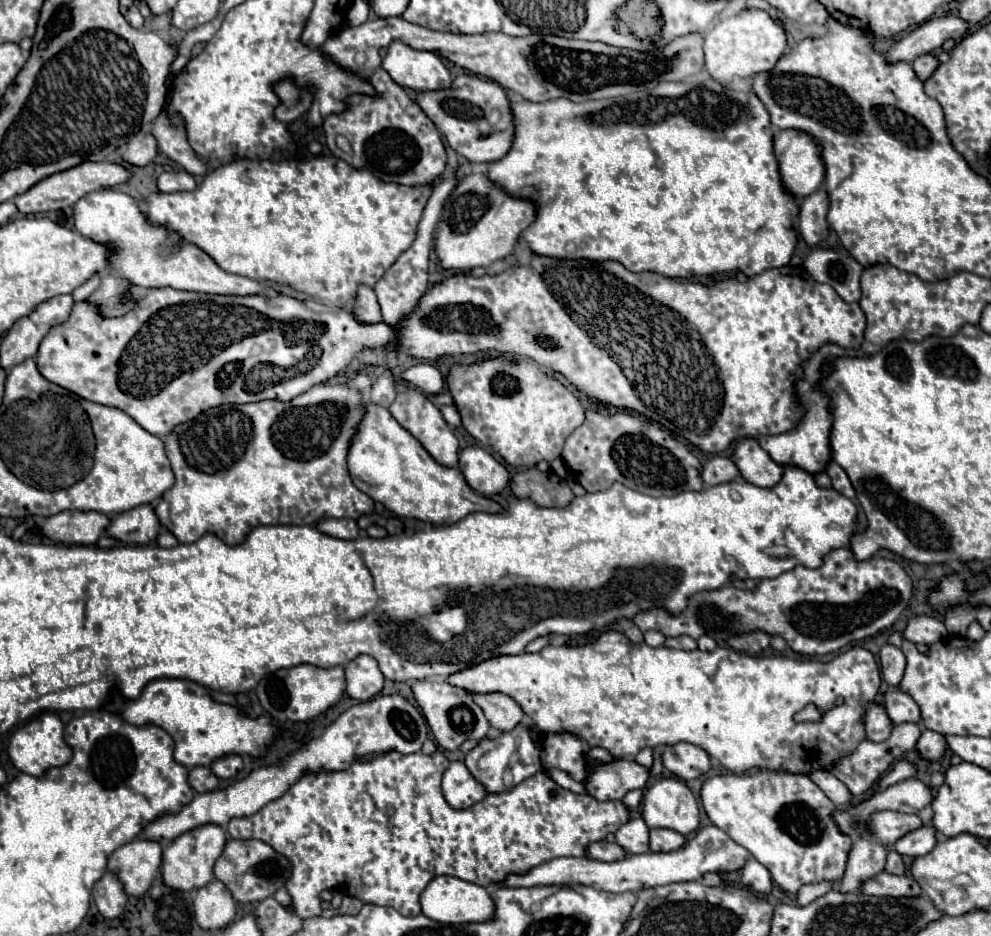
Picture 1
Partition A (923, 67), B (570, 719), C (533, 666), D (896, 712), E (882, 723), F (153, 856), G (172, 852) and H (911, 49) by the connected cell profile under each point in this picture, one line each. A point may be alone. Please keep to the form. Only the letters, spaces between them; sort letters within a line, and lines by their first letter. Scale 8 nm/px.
A
B C
D
E
F
G
H

